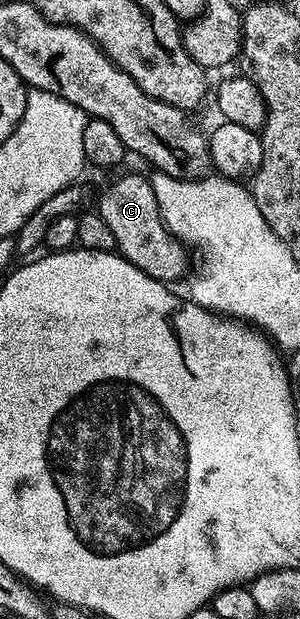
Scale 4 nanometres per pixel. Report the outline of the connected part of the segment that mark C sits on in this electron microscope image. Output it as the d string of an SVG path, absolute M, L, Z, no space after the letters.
M124 175L116 179L100 195L98 210L102 221L114 232L116 251L130 261L142 273L154 277L160 283L175 284L175 279L184 275L188 267L185 244L172 234L160 216L160 206L154 197L151 178L140 175Z

